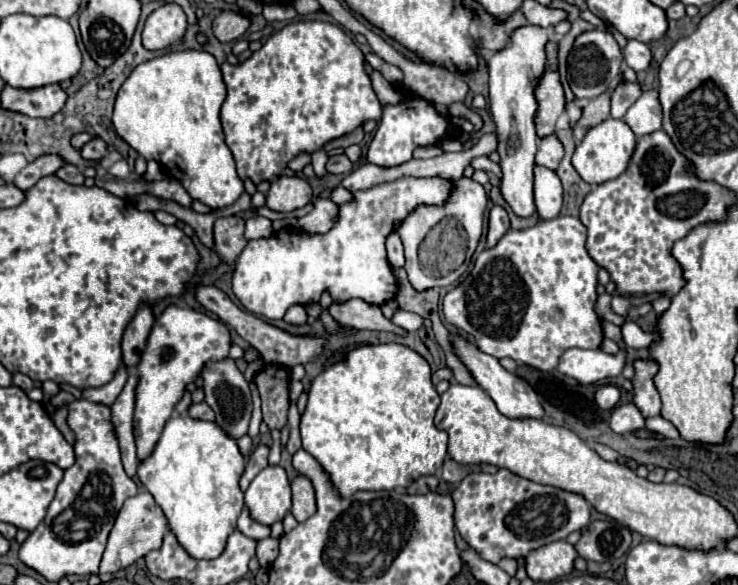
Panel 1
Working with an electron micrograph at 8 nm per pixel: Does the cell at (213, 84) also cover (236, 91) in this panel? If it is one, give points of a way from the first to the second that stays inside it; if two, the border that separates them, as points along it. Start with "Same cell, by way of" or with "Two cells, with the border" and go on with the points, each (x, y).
Two cells, with the border (220, 66), (223, 81), (227, 88), (227, 96), (220, 110), (220, 120), (225, 143), (233, 154), (237, 171)

